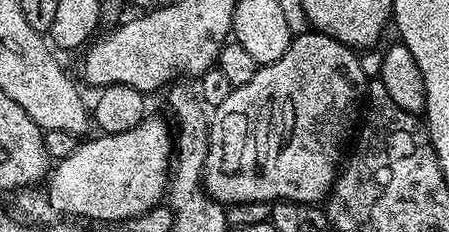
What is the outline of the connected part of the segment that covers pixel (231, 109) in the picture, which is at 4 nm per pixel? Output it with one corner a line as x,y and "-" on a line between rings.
306,30
292,39
289,50
285,50
277,62
262,65
245,86
232,88
229,98
209,116
203,191
224,206
241,202
271,204
280,200
315,206
326,201
341,171
339,147
343,144
343,135
351,128
355,107
358,104
360,107
369,80
362,72
359,59
356,49
348,48
323,32

